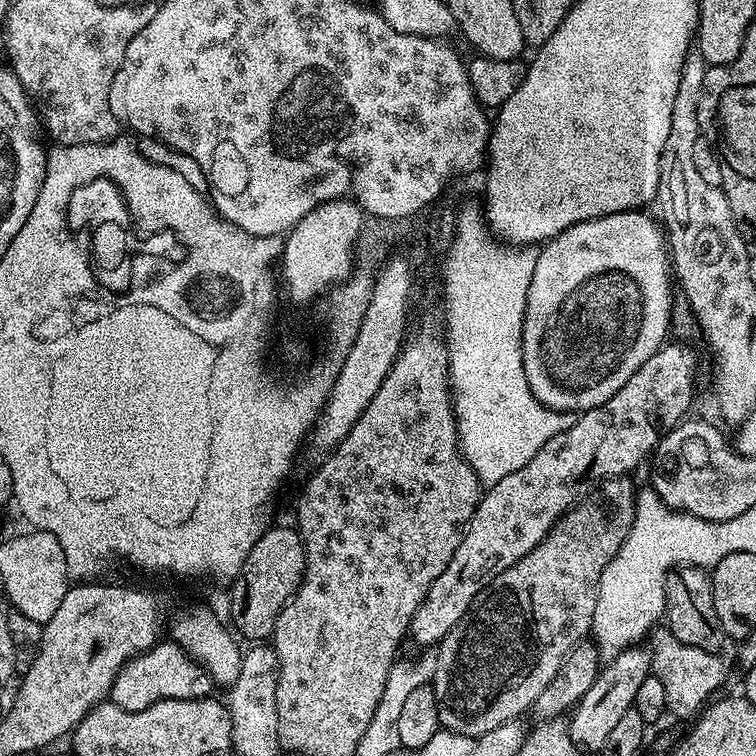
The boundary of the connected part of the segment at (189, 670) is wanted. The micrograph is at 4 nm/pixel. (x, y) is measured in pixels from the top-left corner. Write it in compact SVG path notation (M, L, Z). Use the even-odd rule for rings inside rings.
M175 642L157 643L155 648L137 655L127 666L120 669L110 693L111 703L131 712L141 712L156 705L159 700L186 700L192 697L204 698L214 688L209 673L201 670Z

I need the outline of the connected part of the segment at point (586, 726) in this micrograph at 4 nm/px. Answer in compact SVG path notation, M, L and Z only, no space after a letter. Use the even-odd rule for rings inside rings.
M633 646L619 652L618 655L611 657L601 667L600 677L586 690L586 694L579 703L576 704L571 713L572 729L570 735L577 745L585 744L588 748L602 748L607 745L610 738L610 730L614 730L614 725L626 710L630 710L636 702L638 686L646 682L646 678L652 672L652 653L640 649L640 646Z

